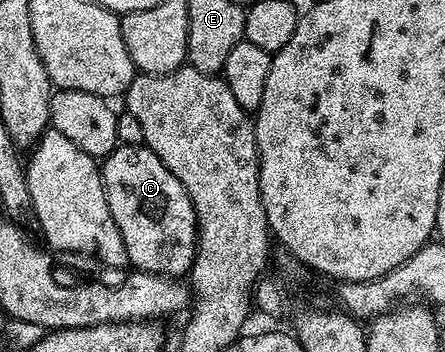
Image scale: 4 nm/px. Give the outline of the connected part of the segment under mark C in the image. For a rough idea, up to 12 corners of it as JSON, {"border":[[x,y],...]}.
{"border":[[143,145],[103,156],[129,264],[187,276],[196,214]]}

